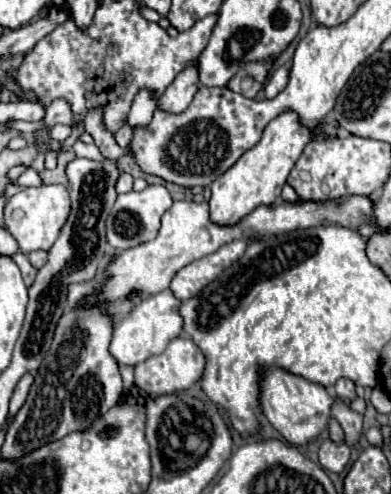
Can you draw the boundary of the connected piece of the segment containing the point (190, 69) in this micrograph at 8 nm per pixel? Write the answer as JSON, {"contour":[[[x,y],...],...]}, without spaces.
{"contour":[[[192,61],[178,73],[174,83],[162,93],[158,107],[170,113],[182,113],[190,105],[194,93],[198,91],[198,85],[200,85],[198,63]]]}

